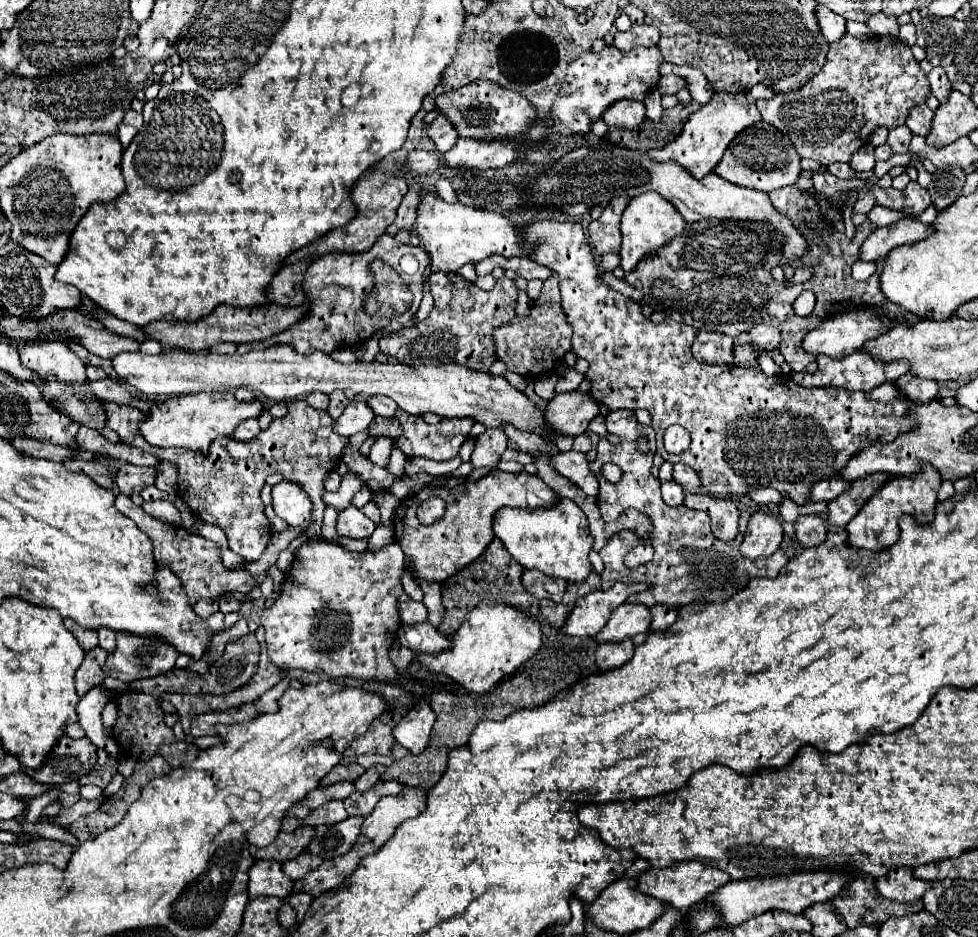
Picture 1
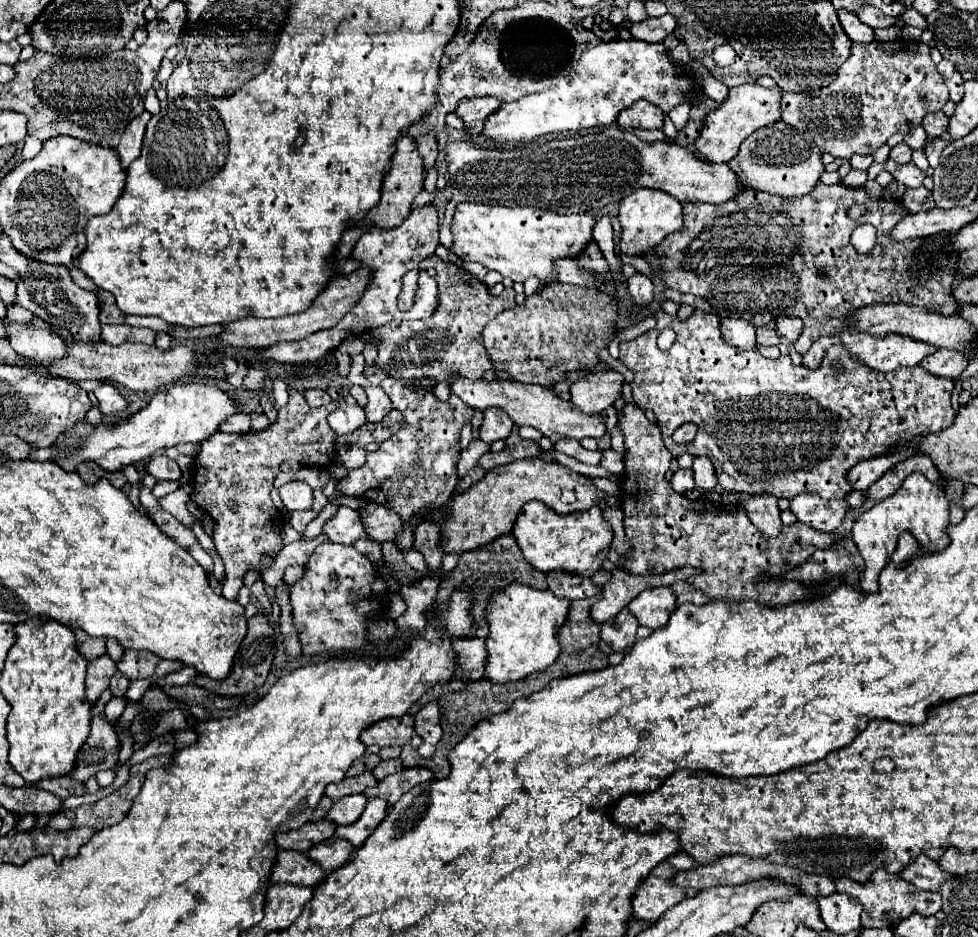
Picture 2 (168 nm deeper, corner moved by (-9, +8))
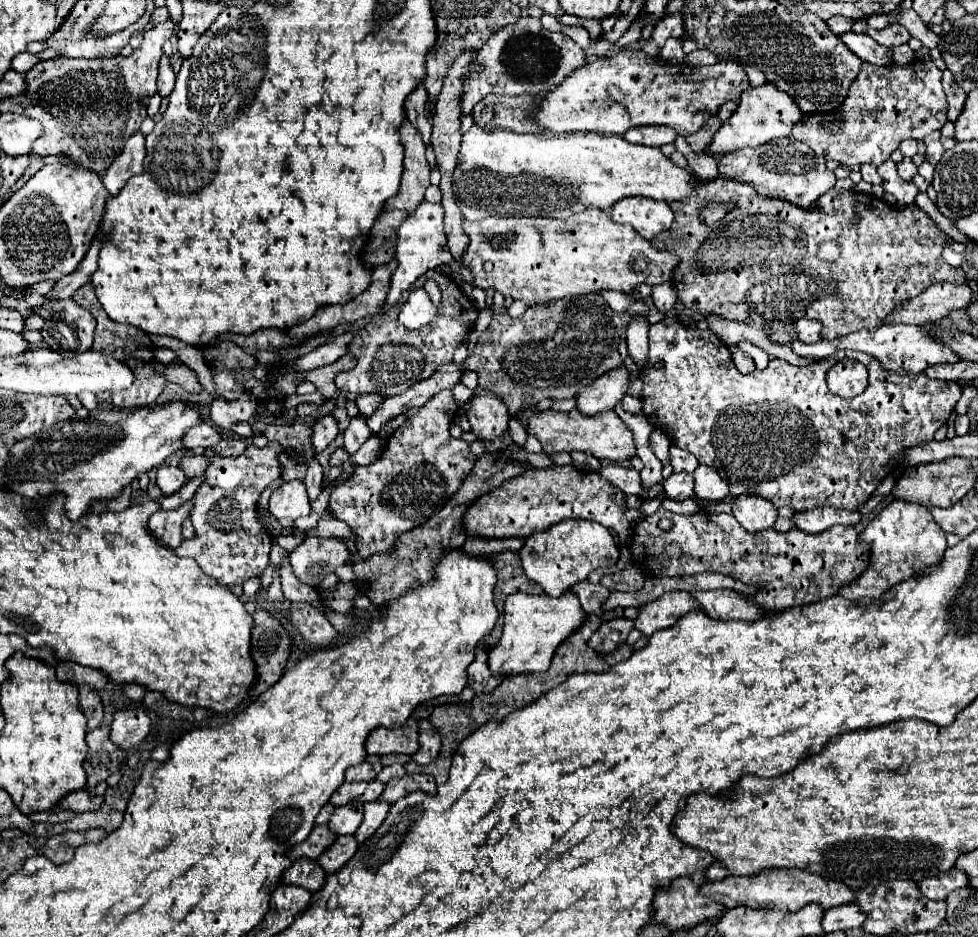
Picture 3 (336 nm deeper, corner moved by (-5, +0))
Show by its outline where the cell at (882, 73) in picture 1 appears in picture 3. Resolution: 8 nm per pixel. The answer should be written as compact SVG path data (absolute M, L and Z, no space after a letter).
M915 59L907 67L873 67L863 63L849 99L833 115L805 115L805 123L793 127L793 137L813 145L813 151L841 165L881 165L903 139L925 139L947 123L947 101L941 87L941 71L933 61Z

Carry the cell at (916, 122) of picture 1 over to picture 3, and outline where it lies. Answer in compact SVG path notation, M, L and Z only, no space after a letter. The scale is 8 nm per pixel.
M935 131L933 135L927 135L927 139L923 141L925 147L927 147L927 151L925 151L925 159L927 159L931 165L937 165L939 159L943 157L943 153L945 153L945 149L943 149L939 137L941 137L941 133Z

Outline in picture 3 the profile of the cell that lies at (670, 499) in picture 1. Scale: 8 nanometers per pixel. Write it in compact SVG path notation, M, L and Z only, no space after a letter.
M673 473L669 479L663 481L665 493L669 499L683 501L693 497L693 475L689 473Z

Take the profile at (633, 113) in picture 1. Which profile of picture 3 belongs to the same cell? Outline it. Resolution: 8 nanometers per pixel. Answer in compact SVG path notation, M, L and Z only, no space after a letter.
M635 127L633 131L627 131L623 135L629 143L637 145L649 145L649 147L663 147L667 143L675 143L677 133L669 127Z

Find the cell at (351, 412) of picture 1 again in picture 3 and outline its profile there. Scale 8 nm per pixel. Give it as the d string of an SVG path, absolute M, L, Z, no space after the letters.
M327 415L323 417L315 427L313 427L313 433L311 433L311 445L313 445L313 451L315 453L321 453L335 437L337 437L339 429L337 429L337 421Z

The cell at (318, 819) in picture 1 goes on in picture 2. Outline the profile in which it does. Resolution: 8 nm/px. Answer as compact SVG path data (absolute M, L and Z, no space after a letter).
M357 793L357 795L347 795L339 801L333 803L333 807L327 811L325 819L329 819L331 823L335 825L347 825L347 823L353 823L359 819L359 815L363 813L365 809L365 795L363 793Z

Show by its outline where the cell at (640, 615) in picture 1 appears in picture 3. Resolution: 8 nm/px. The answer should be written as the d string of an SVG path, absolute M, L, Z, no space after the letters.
M673 591L669 595L663 595L661 599L645 605L639 609L639 615L635 619L635 627L643 635L653 635L655 631L667 629L673 623L677 623L679 617L687 615L689 611L701 611L695 597L687 591Z

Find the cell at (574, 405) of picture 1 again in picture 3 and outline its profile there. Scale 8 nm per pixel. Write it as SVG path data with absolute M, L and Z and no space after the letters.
M617 367L595 379L577 395L577 409L583 415L595 415L607 409L613 409L629 389L629 371L627 367Z

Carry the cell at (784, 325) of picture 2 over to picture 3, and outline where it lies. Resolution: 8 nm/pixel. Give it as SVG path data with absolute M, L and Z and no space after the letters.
M799 319L795 323L795 329L799 333L799 341L803 341L803 343L815 343L821 339L821 321Z

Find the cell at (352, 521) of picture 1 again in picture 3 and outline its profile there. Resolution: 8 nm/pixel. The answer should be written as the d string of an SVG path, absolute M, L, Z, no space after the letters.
M307 537L289 555L289 563L293 567L295 577L313 589L317 589L329 573L345 565L347 559L349 549L343 545L341 539L321 539L321 537Z

